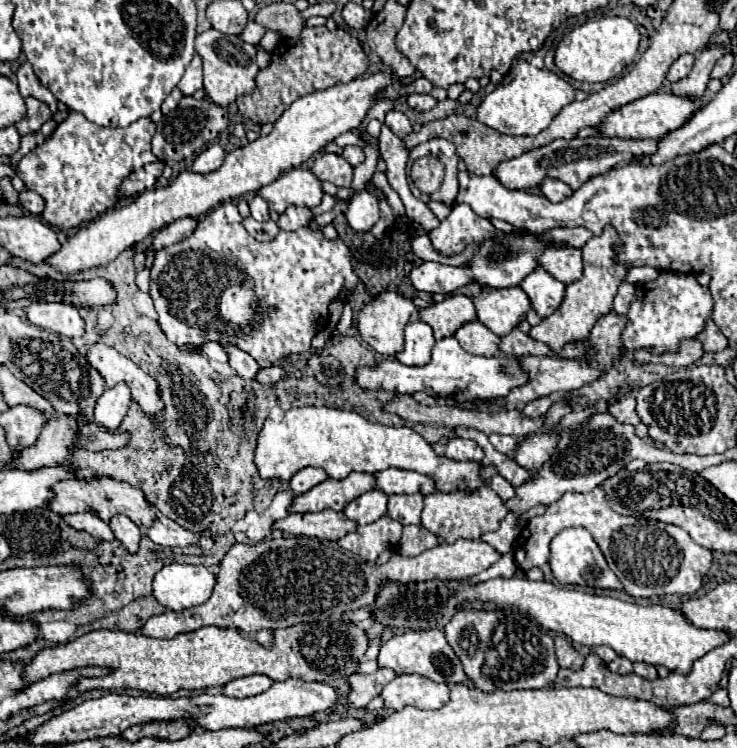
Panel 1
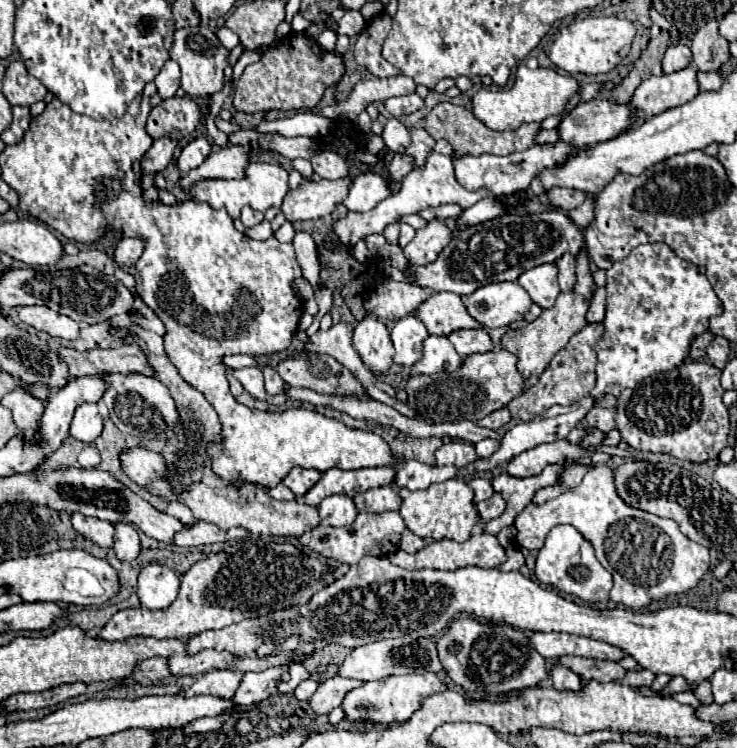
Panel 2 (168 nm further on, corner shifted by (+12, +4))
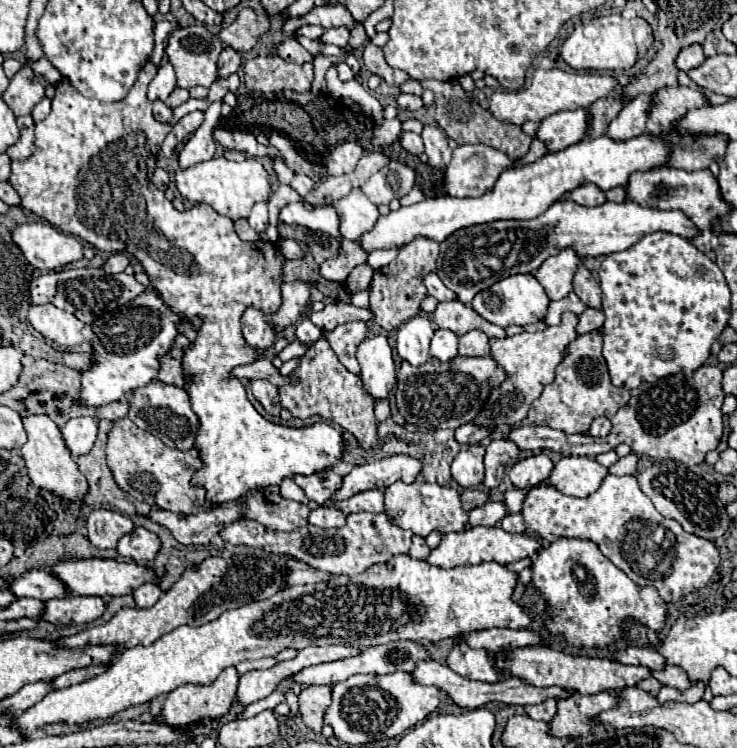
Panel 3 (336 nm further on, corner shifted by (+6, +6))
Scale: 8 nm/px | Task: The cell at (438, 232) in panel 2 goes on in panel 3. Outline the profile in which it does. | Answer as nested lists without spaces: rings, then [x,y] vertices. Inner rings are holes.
[[[418,237],[402,247],[398,251],[398,257],[390,265],[374,271],[370,285],[370,311],[374,313],[374,323],[378,323],[386,331],[396,331],[404,321],[420,313],[420,303],[428,295],[426,287],[420,283],[426,273],[436,271],[436,259],[440,253],[438,247],[440,245],[436,241]]]

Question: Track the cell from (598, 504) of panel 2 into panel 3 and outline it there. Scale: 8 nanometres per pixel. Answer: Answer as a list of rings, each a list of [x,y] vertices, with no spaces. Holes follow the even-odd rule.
[[[608,475],[600,489],[586,499],[558,493],[552,485],[534,487],[524,497],[522,517],[526,527],[548,543],[560,537],[578,537],[596,543],[598,549],[634,583],[656,587],[666,603],[702,589],[720,561],[712,541],[686,533],[676,521],[662,517],[652,501],[640,491],[638,481],[632,475]]]

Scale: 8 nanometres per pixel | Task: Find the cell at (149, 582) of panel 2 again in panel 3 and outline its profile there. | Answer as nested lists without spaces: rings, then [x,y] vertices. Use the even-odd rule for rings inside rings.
[[[144,583],[144,585],[140,585],[134,591],[132,597],[134,597],[134,601],[136,601],[138,607],[148,609],[148,607],[152,607],[160,599],[160,595],[162,595],[162,591],[160,591],[160,587],[156,583]]]

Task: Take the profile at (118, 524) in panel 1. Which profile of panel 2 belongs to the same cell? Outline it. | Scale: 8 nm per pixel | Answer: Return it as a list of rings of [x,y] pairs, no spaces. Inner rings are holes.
[[[116,523],[116,535],[114,535],[114,551],[118,559],[132,561],[138,557],[140,551],[140,539],[138,533],[132,525],[126,523]]]

